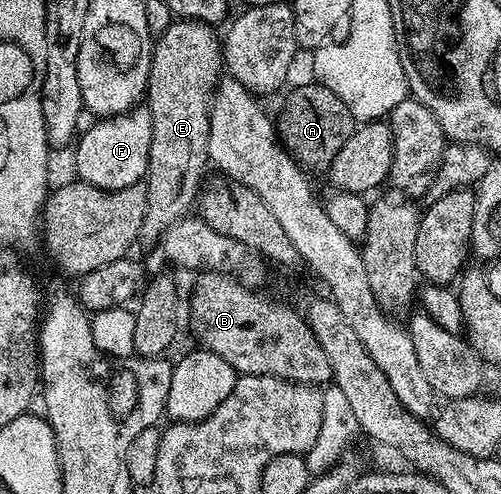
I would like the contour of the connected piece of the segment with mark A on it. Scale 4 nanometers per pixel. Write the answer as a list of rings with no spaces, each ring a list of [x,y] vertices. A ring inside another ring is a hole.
[[[317,83],[298,85],[286,97],[282,105],[282,114],[276,117],[279,138],[286,146],[291,157],[299,165],[310,169],[329,170],[332,159],[340,155],[340,147],[348,143],[353,135],[356,122],[352,111],[328,87]],[[310,168],[310,169],[309,169]]]

